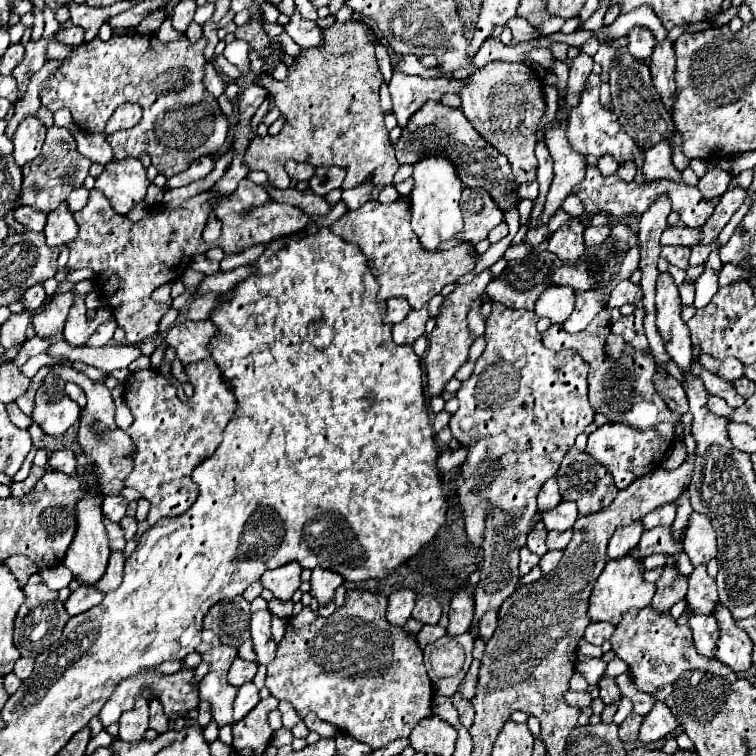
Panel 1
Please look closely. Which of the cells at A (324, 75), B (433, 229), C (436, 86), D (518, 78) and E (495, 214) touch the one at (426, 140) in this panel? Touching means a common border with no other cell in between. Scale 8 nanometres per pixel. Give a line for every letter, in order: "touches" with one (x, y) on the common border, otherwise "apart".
A: touches (395, 155)
B: touches (445, 158)
C: touches (419, 109)
D: touches (490, 144)
E: touches (489, 196)

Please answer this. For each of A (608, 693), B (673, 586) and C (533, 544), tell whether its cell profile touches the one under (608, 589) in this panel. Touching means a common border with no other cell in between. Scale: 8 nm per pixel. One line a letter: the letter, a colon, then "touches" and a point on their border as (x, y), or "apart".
A: apart
B: touches (653, 593)
C: apart

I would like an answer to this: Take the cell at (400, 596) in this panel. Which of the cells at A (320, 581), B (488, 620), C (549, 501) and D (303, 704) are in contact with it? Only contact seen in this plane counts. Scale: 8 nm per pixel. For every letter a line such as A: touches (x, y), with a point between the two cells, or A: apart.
A: apart
B: apart
C: apart
D: touches (386, 616)

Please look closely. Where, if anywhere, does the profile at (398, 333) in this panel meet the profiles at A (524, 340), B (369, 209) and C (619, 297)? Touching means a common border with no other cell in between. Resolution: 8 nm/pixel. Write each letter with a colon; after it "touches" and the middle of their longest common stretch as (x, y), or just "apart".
A: apart
B: touches (418, 309)
C: apart

